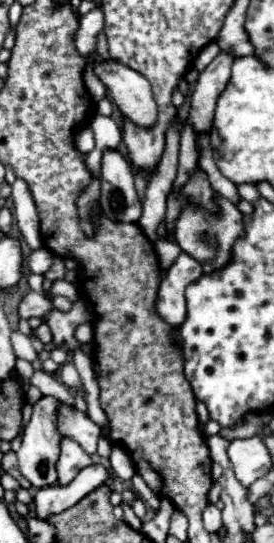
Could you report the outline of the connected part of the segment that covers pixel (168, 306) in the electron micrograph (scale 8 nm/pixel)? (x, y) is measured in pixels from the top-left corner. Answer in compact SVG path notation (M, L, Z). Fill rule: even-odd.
M181 253L175 263L167 269L167 275L159 283L157 291L157 313L173 327L181 325L185 321L185 287L197 277L201 277L203 269L199 261L189 257L187 253Z

